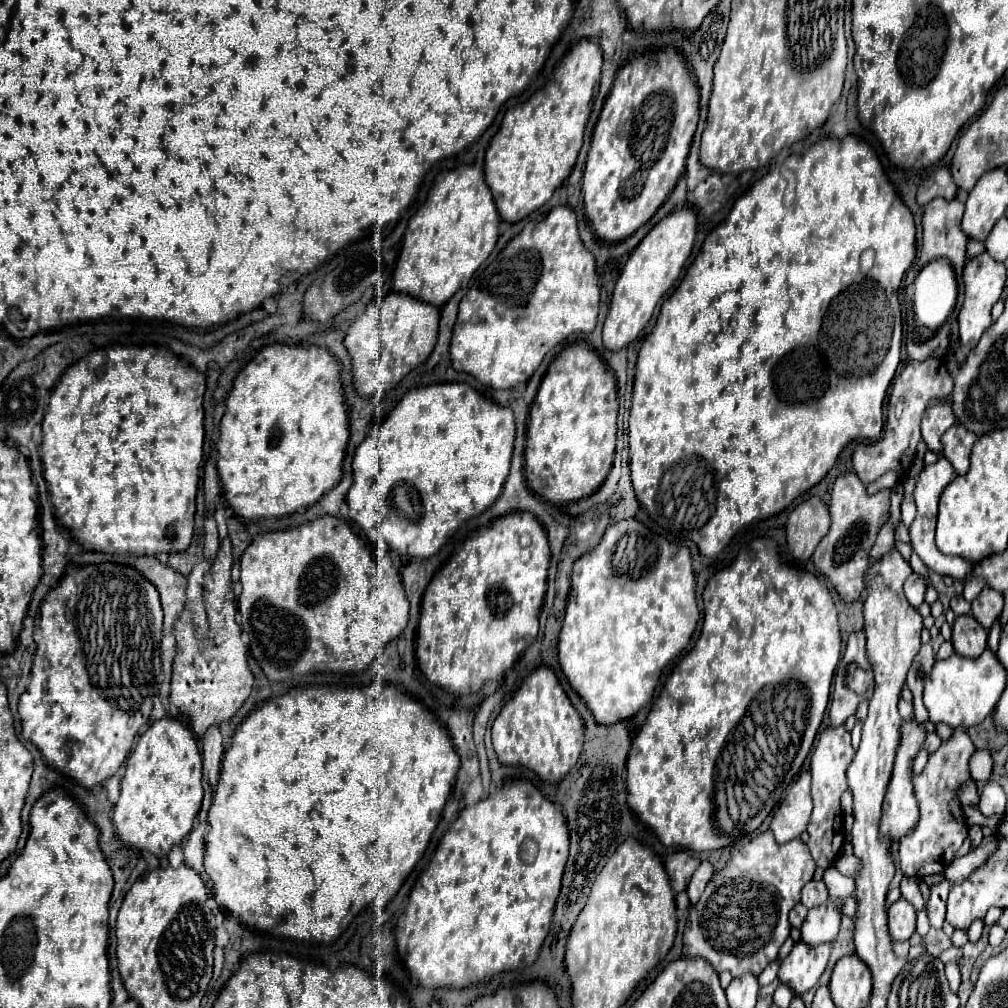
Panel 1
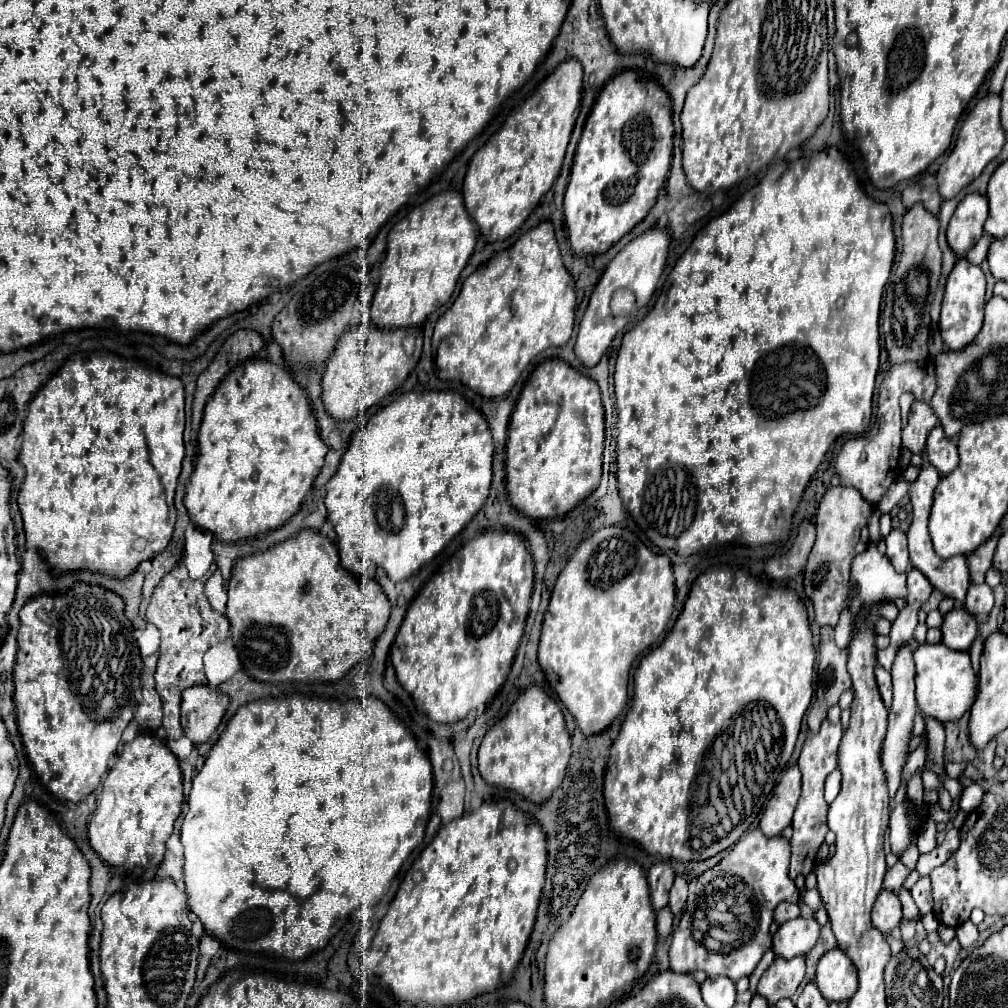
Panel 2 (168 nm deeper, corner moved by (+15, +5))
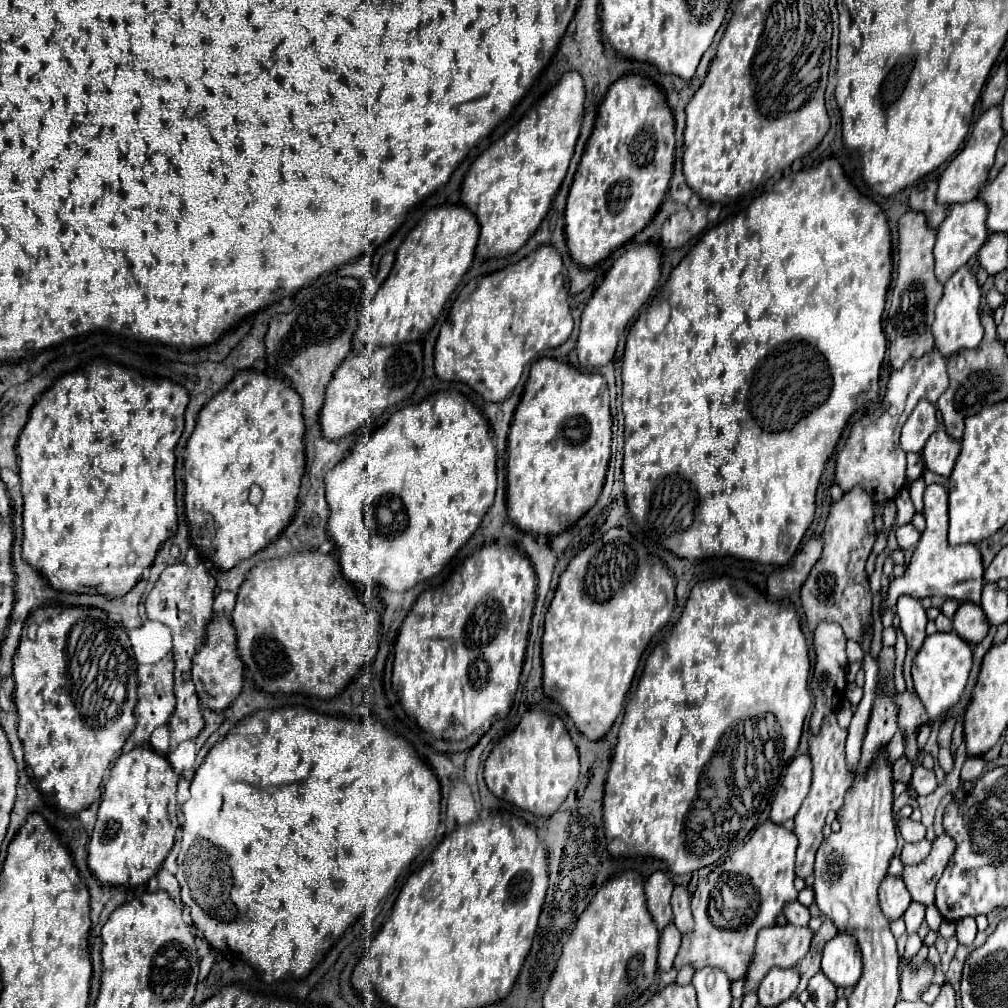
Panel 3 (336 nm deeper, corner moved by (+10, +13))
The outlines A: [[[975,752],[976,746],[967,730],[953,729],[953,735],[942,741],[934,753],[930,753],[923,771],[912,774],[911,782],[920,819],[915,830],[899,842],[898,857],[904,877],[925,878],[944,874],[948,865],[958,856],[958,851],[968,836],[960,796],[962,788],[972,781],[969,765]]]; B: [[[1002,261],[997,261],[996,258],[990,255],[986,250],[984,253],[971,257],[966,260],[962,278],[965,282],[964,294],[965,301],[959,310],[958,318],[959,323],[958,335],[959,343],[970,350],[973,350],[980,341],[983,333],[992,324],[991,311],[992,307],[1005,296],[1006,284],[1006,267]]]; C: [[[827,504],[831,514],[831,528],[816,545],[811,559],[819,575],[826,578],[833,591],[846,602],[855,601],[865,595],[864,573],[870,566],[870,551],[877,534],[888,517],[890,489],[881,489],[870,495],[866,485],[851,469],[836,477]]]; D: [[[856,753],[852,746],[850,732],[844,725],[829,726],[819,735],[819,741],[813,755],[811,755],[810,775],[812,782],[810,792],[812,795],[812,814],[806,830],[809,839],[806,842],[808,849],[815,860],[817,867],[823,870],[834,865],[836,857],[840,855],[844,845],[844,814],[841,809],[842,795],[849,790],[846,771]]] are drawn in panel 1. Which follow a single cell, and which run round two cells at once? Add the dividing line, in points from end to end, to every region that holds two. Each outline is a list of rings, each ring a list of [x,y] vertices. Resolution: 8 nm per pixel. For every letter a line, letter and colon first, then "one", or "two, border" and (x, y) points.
A: one
B: one
C: one
D: one

